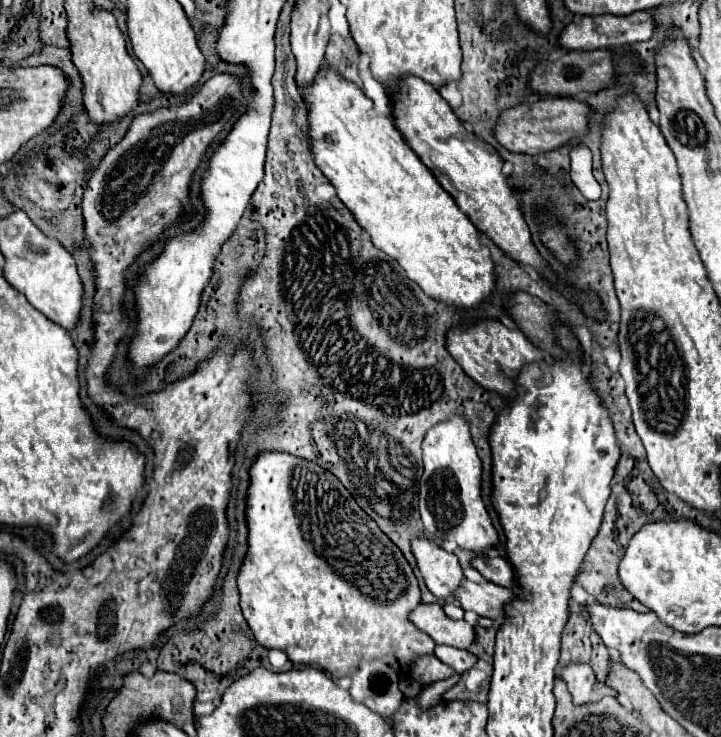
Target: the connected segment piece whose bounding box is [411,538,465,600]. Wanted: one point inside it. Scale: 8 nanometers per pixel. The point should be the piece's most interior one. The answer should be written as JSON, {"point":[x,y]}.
{"point":[441,571]}

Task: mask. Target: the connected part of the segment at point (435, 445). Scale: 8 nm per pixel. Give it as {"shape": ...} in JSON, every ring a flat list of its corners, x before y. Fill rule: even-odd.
{"shape":[[451,416,447,422,441,422,433,426,423,440,423,464,425,472,421,476,421,490,419,490,419,510,421,510,421,520,425,524,425,530,439,538,441,542,451,540,457,542,459,548,471,550,475,554,483,554,485,550,497,546,499,542,499,532,495,530,491,516,485,508,485,500,481,494,481,460,477,456,475,444,469,434,469,424,461,416]]}

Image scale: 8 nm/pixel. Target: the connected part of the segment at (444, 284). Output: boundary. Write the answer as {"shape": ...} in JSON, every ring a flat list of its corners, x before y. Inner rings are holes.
{"shape":[[323,64,315,82,305,90,303,94,307,106,309,106,309,122,311,122,311,144,313,144,313,158,315,158,315,164,323,170,323,174,329,178,329,182,337,188,337,196,341,198,341,202,353,212,355,220,359,222,359,226,363,230,369,232,371,236,371,242,383,250,385,254,389,254,391,258,395,258,399,262,399,266,407,272,407,276,419,284,419,288,425,290,425,294,429,298,433,298,435,302,441,302,441,304,447,304,447,306,455,306,455,308,479,308,485,300,489,300,489,296,493,294,493,288,495,288,495,262,491,258,491,250,489,246,483,246,481,240,479,240,479,230,471,224,471,220,467,218,467,214,463,214,463,210,459,210,455,198,443,190,443,186,439,186,435,174,431,174,431,170,419,160,419,156,409,148,409,144,403,140,401,132,395,128,395,124,385,118,385,116,375,116,373,114,373,102,363,94,363,90,351,82,347,82,345,78,341,78,337,72,333,70,327,70,327,66]]}

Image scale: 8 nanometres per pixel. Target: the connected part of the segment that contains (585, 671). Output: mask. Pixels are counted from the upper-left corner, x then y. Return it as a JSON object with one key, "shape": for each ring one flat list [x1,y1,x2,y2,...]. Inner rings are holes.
{"shape":[[571,664,571,666,563,668,559,672,559,676,567,682,567,688,577,706,591,702,591,690,593,690,597,678,589,664]]}

